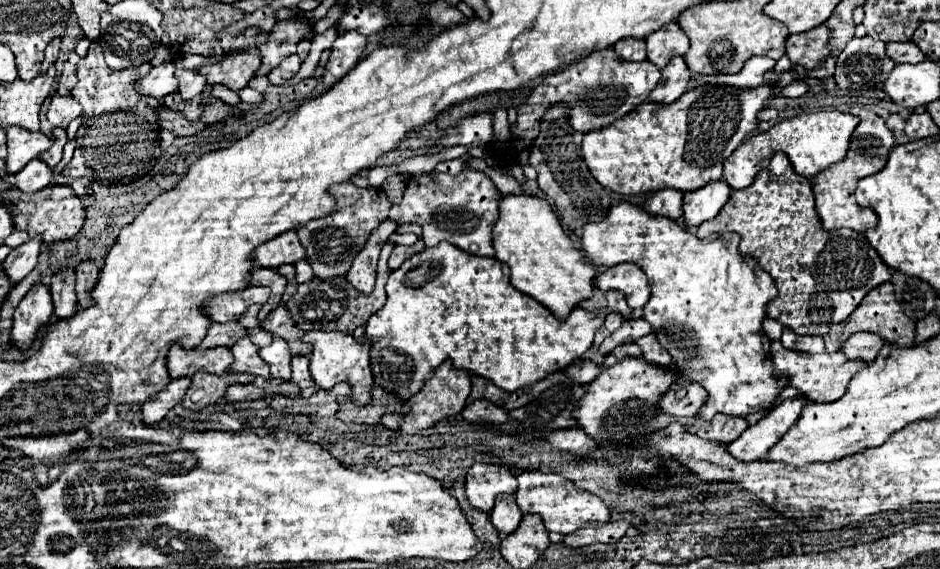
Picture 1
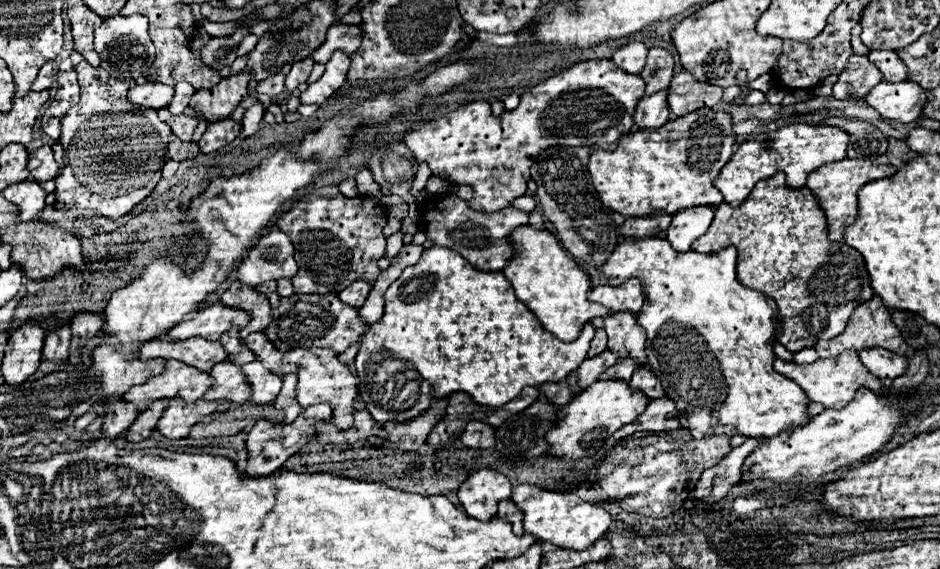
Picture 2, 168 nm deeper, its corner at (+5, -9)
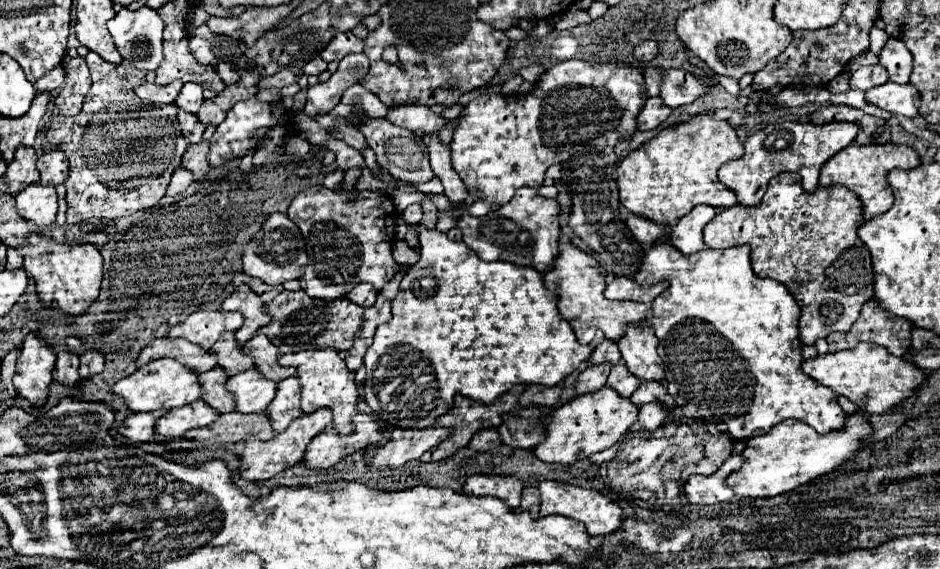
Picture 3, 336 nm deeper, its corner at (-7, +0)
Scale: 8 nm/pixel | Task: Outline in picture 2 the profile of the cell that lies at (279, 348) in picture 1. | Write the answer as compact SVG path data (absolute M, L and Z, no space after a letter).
M258 359L252 363L244 363L242 371L246 373L248 381L252 383L252 399L250 403L258 405L258 403L272 403L276 399L276 395L280 393L282 387L282 377L274 375L272 371L268 371L264 367L264 363L260 363Z

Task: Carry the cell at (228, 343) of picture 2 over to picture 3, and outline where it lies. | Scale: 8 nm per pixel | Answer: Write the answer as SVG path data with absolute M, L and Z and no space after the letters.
M234 332L232 334L222 334L222 338L212 346L212 350L216 354L218 366L226 372L226 376L234 376L238 372L250 370L252 368L252 360L240 350L238 342L234 340Z

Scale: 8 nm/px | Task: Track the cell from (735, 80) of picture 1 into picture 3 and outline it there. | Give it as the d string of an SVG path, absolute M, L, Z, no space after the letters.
M664 70L660 78L660 98L670 108L692 104L710 90L708 84L684 70Z

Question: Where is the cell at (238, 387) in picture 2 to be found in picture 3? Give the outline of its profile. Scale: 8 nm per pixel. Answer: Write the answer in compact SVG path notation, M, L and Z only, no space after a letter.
M208 370L204 374L198 376L198 384L202 386L202 400L214 408L218 414L226 414L234 410L234 402L232 402L232 394L228 394L228 390L224 390L224 382L228 378L224 378L222 370Z

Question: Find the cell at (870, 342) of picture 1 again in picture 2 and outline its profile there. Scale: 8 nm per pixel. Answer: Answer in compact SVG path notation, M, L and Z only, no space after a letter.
M872 347L872 349L858 351L858 355L860 355L860 361L866 365L866 369L882 381L892 381L906 371L906 357L896 355L888 349Z

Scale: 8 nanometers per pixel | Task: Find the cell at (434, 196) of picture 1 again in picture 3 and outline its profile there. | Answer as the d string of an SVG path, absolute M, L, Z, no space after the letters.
M520 188L512 202L504 204L500 210L490 212L484 218L474 218L464 214L458 222L462 230L462 242L480 254L486 262L492 260L506 260L522 266L536 268L538 272L548 272L558 256L558 242L560 242L560 204L554 198L542 198L536 188Z

